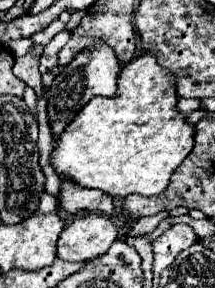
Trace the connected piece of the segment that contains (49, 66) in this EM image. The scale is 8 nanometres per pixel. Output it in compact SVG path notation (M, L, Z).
M62 31L58 33L46 47L44 47L44 53L40 57L40 73L42 73L42 85L44 89L50 89L52 81L56 79L56 75L60 73L60 67L58 67L58 53L60 49L64 47L64 43L68 41L70 37L70 31Z

